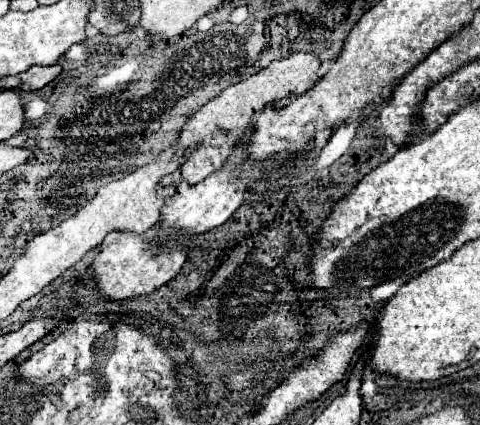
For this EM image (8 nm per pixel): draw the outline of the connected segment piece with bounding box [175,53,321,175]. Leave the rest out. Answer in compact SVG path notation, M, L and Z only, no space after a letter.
M291 53L285 59L273 61L267 69L259 71L257 75L251 75L249 79L243 79L225 91L221 91L215 99L211 99L205 107L201 107L179 131L179 139L175 143L177 157L183 155L185 149L197 145L197 149L207 147L207 175L217 171L227 155L233 151L235 143L243 139L243 135L249 131L249 119L253 113L265 109L267 105L273 105L281 99L289 99L295 95L303 95L309 87L313 87L313 79L317 71L321 69L319 57L313 53Z

